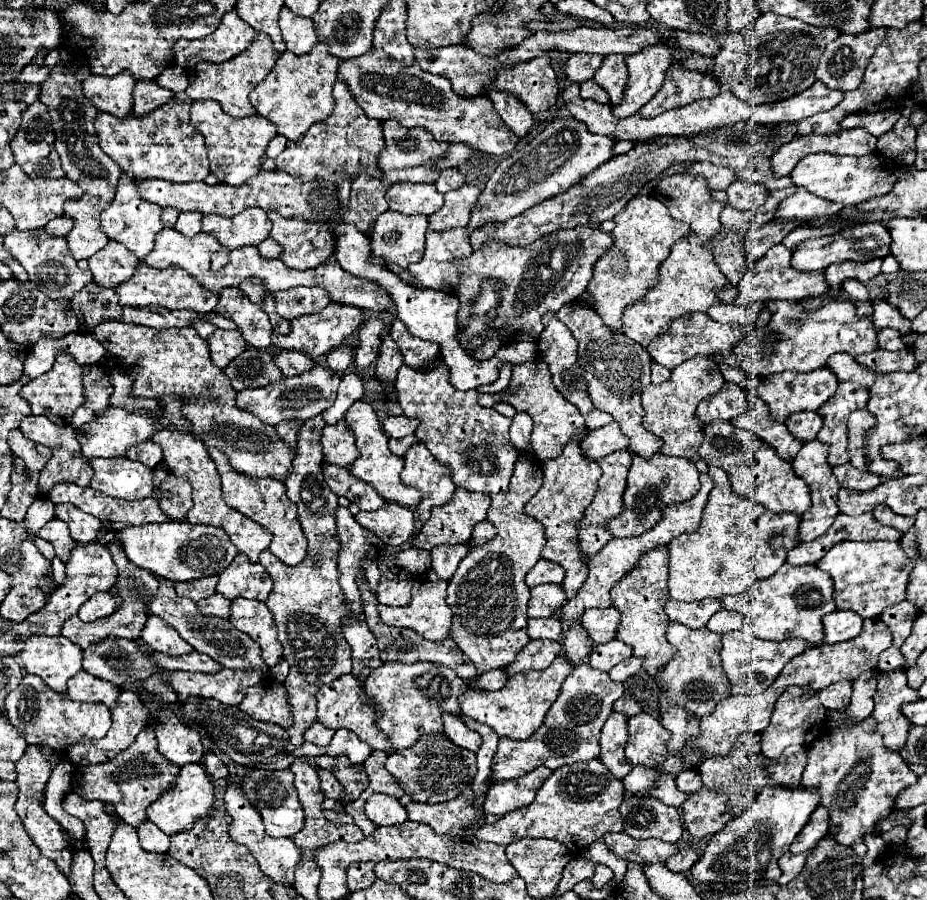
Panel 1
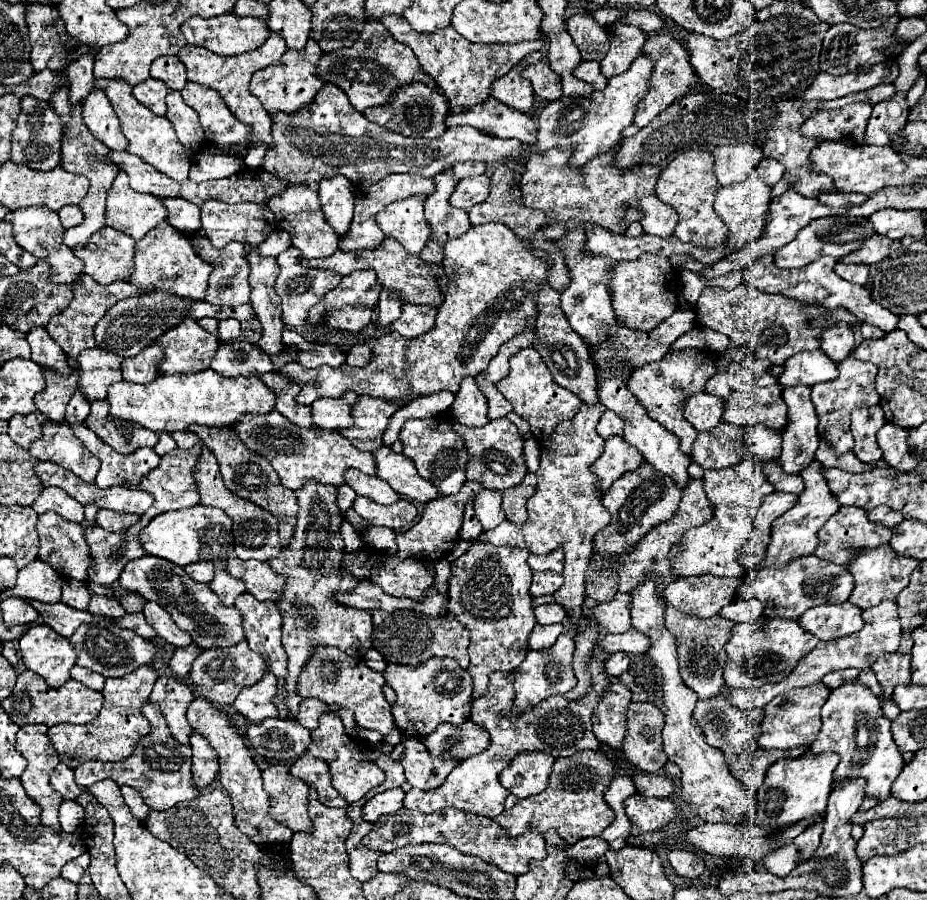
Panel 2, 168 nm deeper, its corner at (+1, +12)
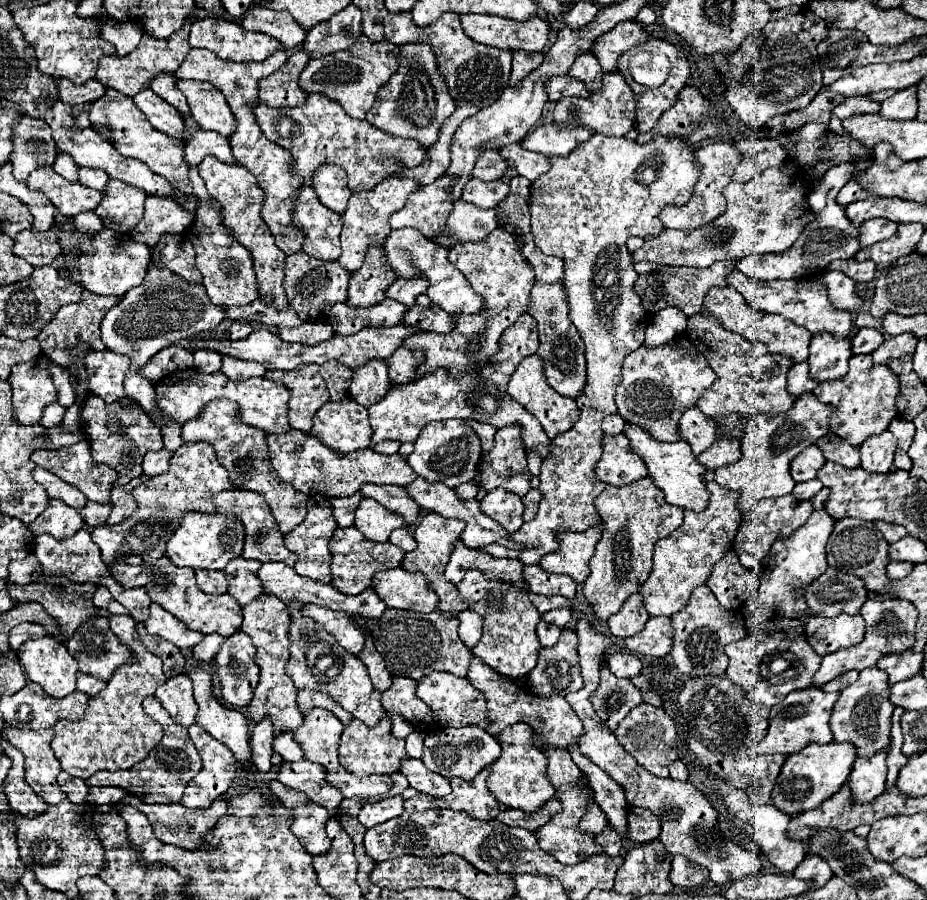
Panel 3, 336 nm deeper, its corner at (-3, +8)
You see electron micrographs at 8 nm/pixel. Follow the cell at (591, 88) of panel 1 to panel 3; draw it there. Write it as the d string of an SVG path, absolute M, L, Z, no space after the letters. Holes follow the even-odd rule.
M584 53L576 57L576 61L572 63L572 71L568 71L568 75L580 79L590 93L596 93L602 87L604 71L592 53Z

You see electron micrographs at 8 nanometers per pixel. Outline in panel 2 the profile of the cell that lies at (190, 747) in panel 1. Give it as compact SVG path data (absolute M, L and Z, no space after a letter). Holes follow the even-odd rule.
M166 675L154 683L154 689L150 693L150 701L160 705L172 731L172 737L180 743L188 743L188 737L192 733L192 727L186 721L186 707L192 699L194 691L184 679Z

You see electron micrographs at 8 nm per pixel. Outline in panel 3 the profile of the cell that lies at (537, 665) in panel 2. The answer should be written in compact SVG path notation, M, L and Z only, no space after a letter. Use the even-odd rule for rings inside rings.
M564 629L556 647L542 649L538 653L536 667L526 675L526 681L534 695L564 697L572 691L582 689L584 681L580 675L576 645L576 633L572 629Z

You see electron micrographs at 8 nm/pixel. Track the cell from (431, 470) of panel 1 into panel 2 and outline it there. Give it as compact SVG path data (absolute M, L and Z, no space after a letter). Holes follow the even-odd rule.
M440 417L430 419L410 419L404 423L400 431L400 441L404 445L404 455L410 457L418 469L418 473L428 479L442 495L454 495L466 481L464 465L468 463L468 451L464 447L464 439L452 431L452 425L442 421Z

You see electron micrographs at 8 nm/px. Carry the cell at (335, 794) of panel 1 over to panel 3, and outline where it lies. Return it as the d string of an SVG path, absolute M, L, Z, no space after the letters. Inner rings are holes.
M300 759L296 763L282 763L278 771L278 781L292 787L294 791L306 793L314 803L326 807L332 815L342 803L342 793L326 783L326 771L320 763Z

